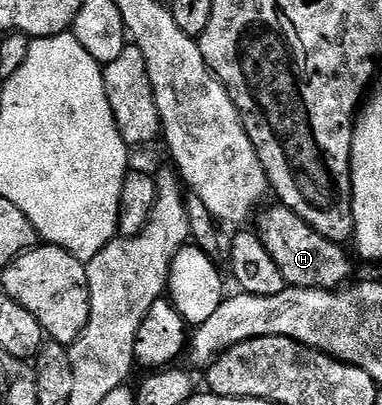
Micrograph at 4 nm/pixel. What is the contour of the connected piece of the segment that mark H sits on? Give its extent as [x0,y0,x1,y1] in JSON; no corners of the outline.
[255,205,353,291]

